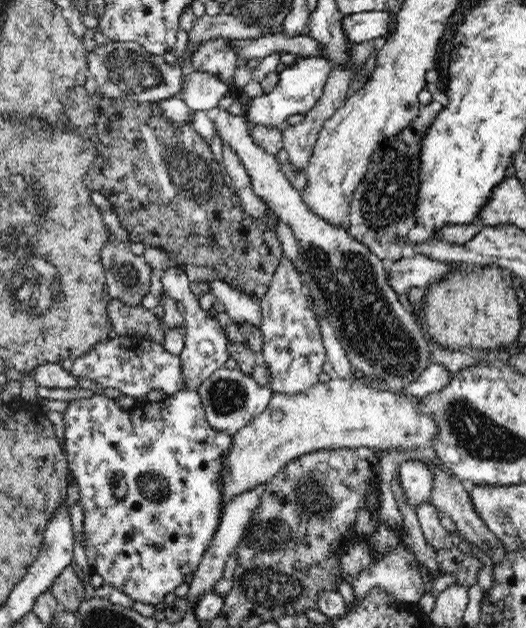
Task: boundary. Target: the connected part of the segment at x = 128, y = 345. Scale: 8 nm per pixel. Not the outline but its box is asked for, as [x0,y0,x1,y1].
[71,335,183,400]

